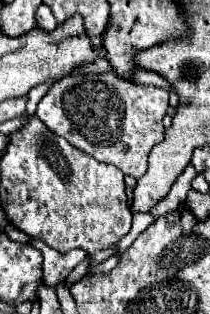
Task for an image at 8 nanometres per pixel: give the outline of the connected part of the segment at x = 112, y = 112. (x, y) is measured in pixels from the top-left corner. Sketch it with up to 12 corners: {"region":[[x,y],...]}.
{"region":[[112,72],[66,76],[36,116],[140,178],[168,92]]}

